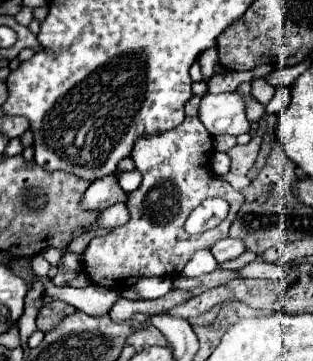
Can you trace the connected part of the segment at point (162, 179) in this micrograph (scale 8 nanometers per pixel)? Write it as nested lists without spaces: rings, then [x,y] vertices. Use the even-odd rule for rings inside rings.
[[[186,117],[176,129],[136,141],[130,157],[142,173],[142,183],[136,191],[128,193],[130,221],[112,229],[108,235],[94,237],[82,253],[84,271],[94,285],[128,289],[142,277],[176,277],[182,273],[196,249],[206,245],[212,247],[216,241],[228,237],[228,229],[244,203],[244,195],[228,181],[212,175],[212,153],[214,139],[198,117]],[[208,197],[226,199],[230,203],[228,217],[202,235],[188,235],[184,231],[184,221],[192,209]]]

